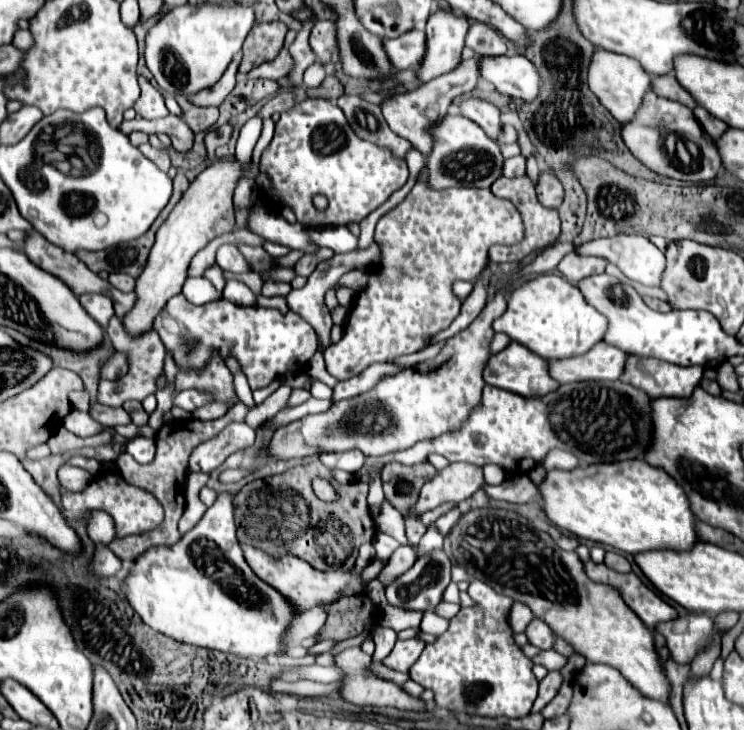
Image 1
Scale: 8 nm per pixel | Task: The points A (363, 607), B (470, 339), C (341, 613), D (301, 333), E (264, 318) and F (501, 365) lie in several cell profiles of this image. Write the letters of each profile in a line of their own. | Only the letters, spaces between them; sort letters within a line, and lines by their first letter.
A C
B
D E
F

